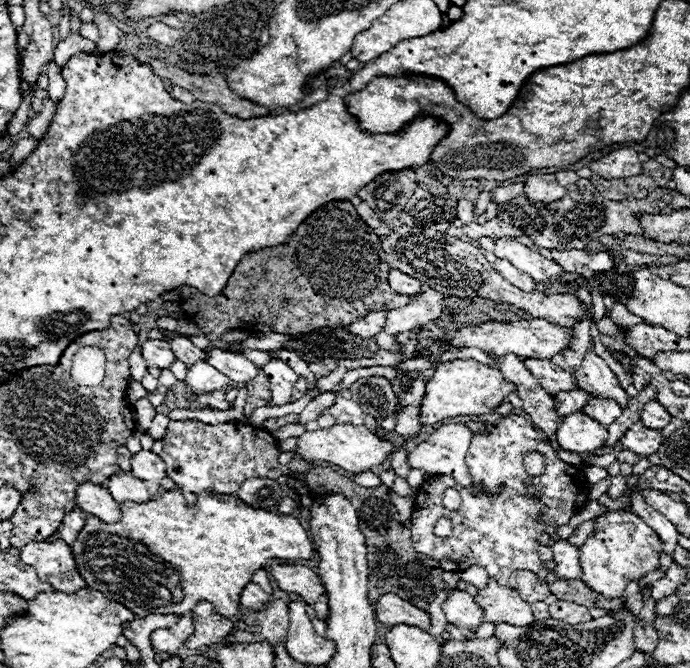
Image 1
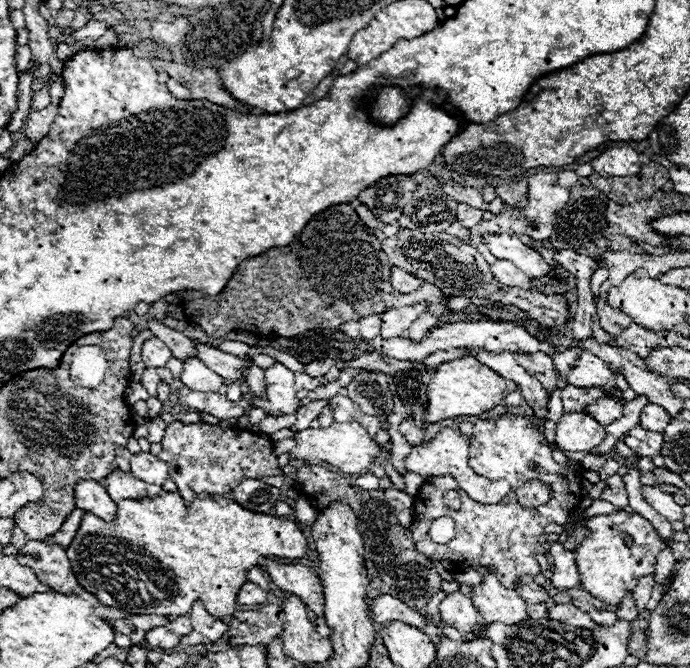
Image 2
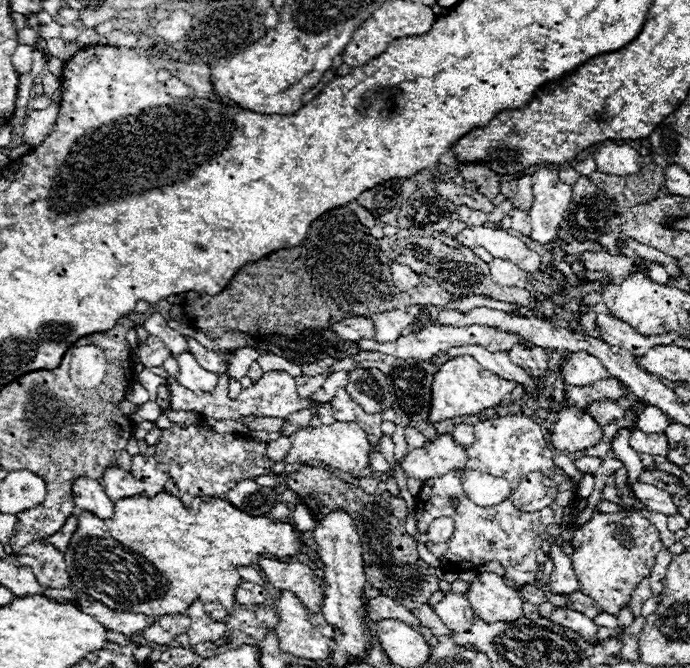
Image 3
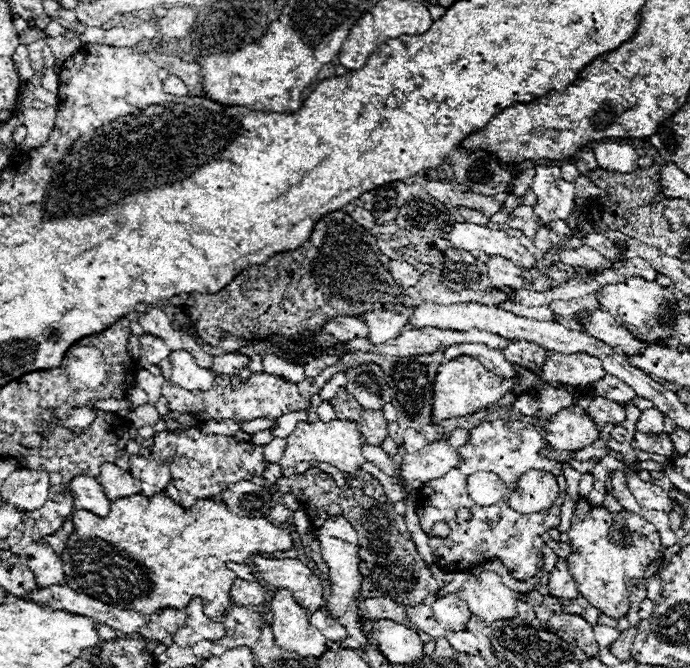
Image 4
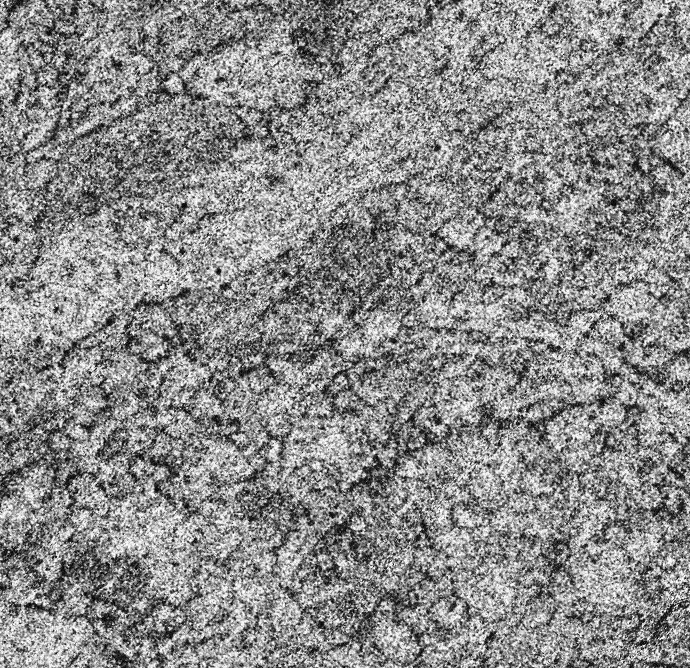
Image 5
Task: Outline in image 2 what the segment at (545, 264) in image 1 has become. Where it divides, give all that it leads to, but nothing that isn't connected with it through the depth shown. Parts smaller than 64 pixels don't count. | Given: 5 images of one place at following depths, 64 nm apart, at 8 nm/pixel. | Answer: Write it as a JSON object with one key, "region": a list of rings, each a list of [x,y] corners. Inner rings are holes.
{"region":[[[484,234],[482,236],[490,252],[500,260],[510,260],[516,268],[524,270],[530,278],[546,276],[554,266],[550,266],[534,248],[522,244],[514,234]]]}

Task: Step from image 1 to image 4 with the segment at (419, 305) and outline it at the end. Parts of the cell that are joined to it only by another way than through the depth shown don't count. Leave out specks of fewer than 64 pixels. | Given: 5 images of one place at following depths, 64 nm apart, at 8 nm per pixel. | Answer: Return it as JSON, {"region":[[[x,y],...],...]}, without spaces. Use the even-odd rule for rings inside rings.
{"region":[[[406,308],[404,312],[388,312],[388,310],[374,310],[372,314],[364,314],[364,320],[368,322],[368,338],[374,344],[384,344],[396,336],[400,336],[402,328],[410,324],[414,308]]]}

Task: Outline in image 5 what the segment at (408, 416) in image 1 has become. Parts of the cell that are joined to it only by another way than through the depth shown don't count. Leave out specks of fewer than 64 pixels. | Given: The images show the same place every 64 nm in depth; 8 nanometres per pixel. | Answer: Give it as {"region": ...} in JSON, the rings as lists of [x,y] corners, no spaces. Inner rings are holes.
{"region":[[[410,428],[410,430],[408,430],[408,442],[406,442],[406,446],[408,446],[410,452],[416,452],[416,450],[420,450],[420,448],[426,446],[426,444],[428,444],[428,440],[426,440],[424,432],[420,432],[420,430],[416,430],[416,428]]]}

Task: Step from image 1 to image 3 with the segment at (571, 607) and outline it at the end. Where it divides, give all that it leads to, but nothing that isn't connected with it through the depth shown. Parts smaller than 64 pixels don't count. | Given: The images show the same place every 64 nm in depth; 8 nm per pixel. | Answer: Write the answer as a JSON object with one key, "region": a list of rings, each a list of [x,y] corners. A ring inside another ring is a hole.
{"region":[[[554,608],[552,614],[550,614],[550,620],[578,632],[588,642],[596,642],[598,626],[588,616],[584,616],[582,612],[576,612],[572,608]]]}

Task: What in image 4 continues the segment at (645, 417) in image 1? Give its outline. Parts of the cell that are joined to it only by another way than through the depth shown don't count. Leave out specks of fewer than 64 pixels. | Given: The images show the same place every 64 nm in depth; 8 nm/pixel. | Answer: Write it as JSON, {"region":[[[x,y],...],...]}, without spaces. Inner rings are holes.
{"region":[[[646,408],[646,410],[640,414],[640,418],[638,418],[638,422],[636,422],[636,428],[638,428],[640,432],[660,434],[660,432],[664,432],[664,414],[662,414],[660,410],[656,410],[656,408]]]}

